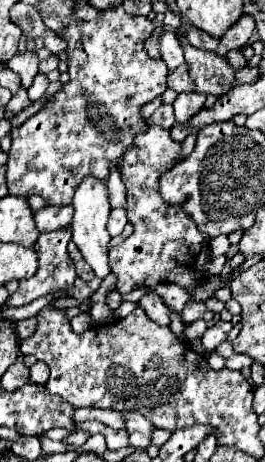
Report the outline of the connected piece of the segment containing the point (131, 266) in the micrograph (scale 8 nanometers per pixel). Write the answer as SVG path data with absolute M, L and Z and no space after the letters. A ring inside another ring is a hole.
M151 126L145 132L139 132L133 138L131 148L125 152L123 162L123 182L127 188L127 218L135 226L135 232L121 246L111 248L109 266L117 274L117 290L131 292L135 286L155 286L157 282L175 282L185 288L205 282L207 288L195 290L193 300L203 302L213 296L215 290L223 288L221 276L211 276L207 272L209 256L209 238L201 234L195 222L177 206L167 206L159 196L159 176L173 166L173 160L179 160L181 144L173 142L169 130ZM169 164L169 166L167 166Z

